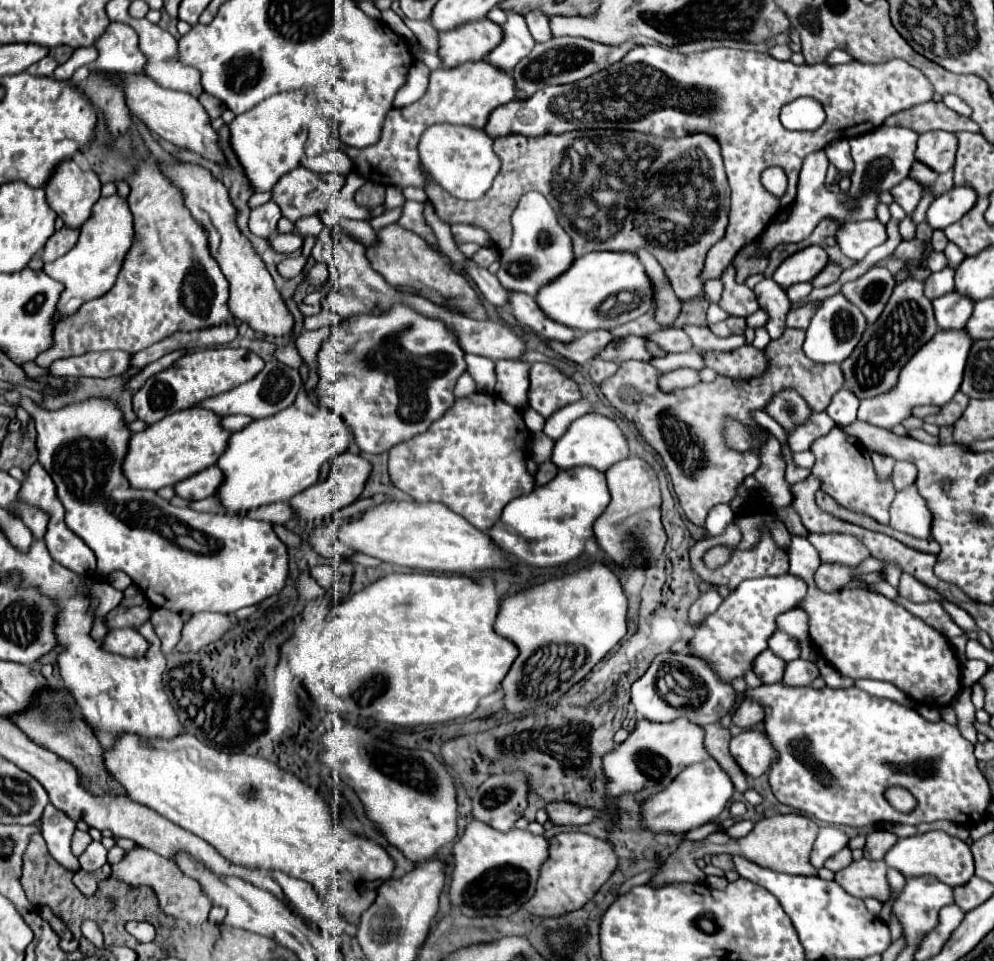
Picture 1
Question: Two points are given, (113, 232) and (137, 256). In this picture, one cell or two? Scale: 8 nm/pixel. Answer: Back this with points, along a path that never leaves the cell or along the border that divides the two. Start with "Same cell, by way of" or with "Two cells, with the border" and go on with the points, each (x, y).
Two cells, with the border (78, 310), (84, 303), (107, 293), (116, 282), (126, 253), (130, 250), (133, 243), (133, 215), (127, 198)

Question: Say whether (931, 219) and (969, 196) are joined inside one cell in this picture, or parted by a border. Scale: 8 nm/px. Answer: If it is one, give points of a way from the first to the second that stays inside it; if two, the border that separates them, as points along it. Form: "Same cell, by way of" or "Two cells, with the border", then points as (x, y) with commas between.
Same cell, by way of (950, 207)

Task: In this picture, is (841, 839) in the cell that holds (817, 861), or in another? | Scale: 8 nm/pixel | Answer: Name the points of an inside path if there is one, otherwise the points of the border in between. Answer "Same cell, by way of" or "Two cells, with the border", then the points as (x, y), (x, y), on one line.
Same cell, by way of (828, 849)

